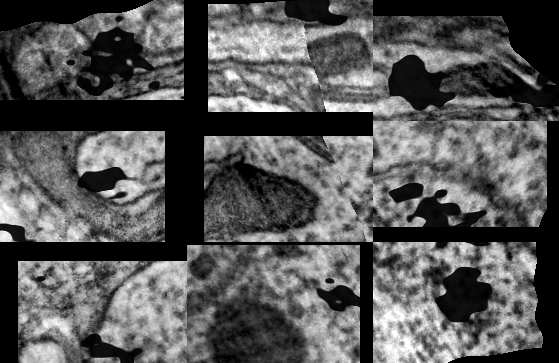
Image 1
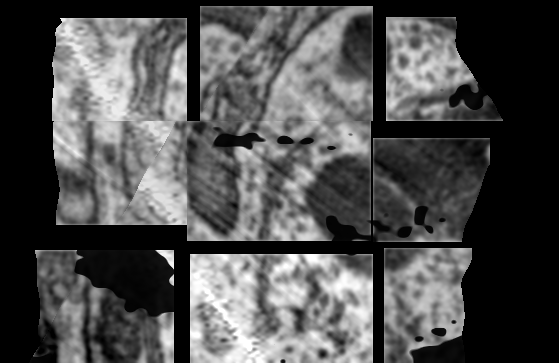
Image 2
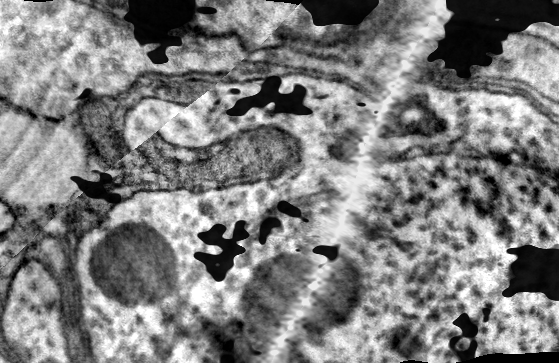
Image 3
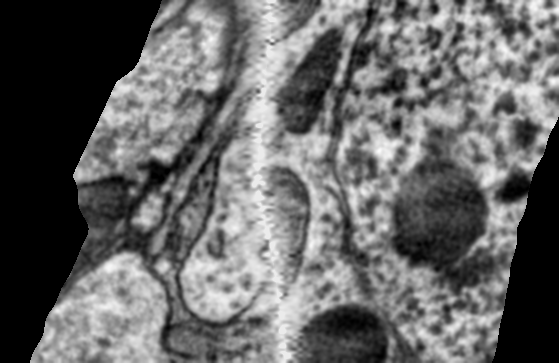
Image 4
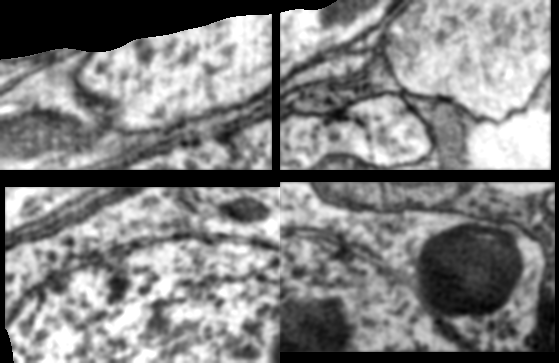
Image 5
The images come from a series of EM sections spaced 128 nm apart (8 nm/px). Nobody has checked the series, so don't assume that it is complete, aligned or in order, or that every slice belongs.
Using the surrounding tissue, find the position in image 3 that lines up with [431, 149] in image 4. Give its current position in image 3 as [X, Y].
[355, 259]

